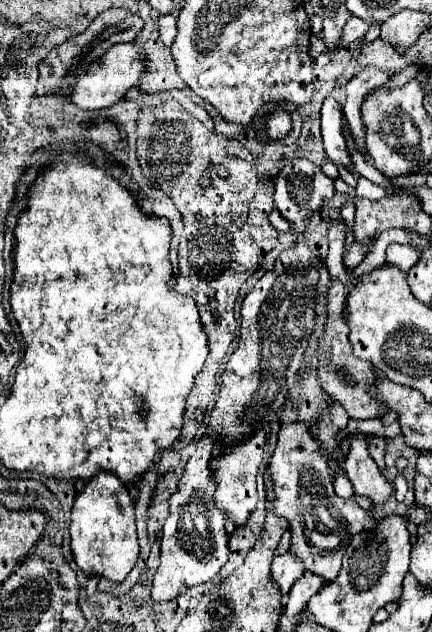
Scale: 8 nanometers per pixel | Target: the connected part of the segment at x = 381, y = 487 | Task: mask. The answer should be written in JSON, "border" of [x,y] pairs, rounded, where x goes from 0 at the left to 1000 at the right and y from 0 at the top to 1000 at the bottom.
{"border":[[[817,688],[808,704],[808,720],[799,726],[799,748],[808,761],[817,764],[817,774],[826,783],[850,783],[863,790],[868,799],[896,793],[905,783],[900,761],[882,752],[873,742],[859,717],[854,717],[854,691]]]}

